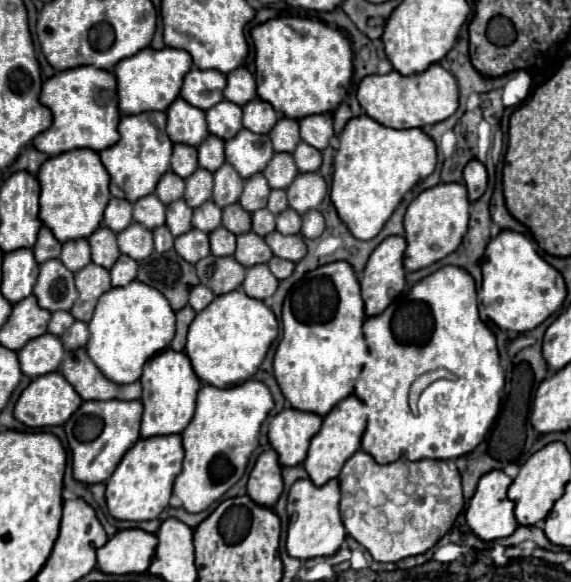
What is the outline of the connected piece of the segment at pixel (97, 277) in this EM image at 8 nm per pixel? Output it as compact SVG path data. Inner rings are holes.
M89 263L85 269L75 273L75 285L79 291L79 299L75 301L71 315L77 321L89 323L93 317L93 309L97 305L97 299L111 289L109 271L99 267L99 265Z

